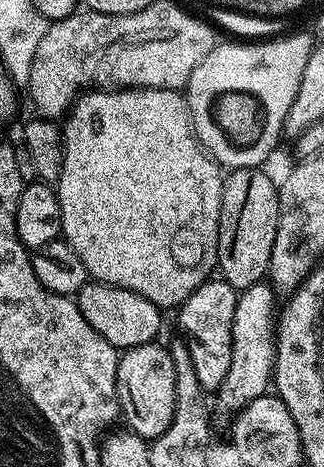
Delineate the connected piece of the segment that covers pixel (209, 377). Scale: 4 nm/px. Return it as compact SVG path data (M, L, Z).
M208 278L193 294L189 294L187 301L179 305L177 315L183 332L187 335L187 356L189 367L196 372L197 382L204 390L222 389L225 376L229 374L229 362L233 362L233 314L237 299L236 289L228 286L222 278Z

